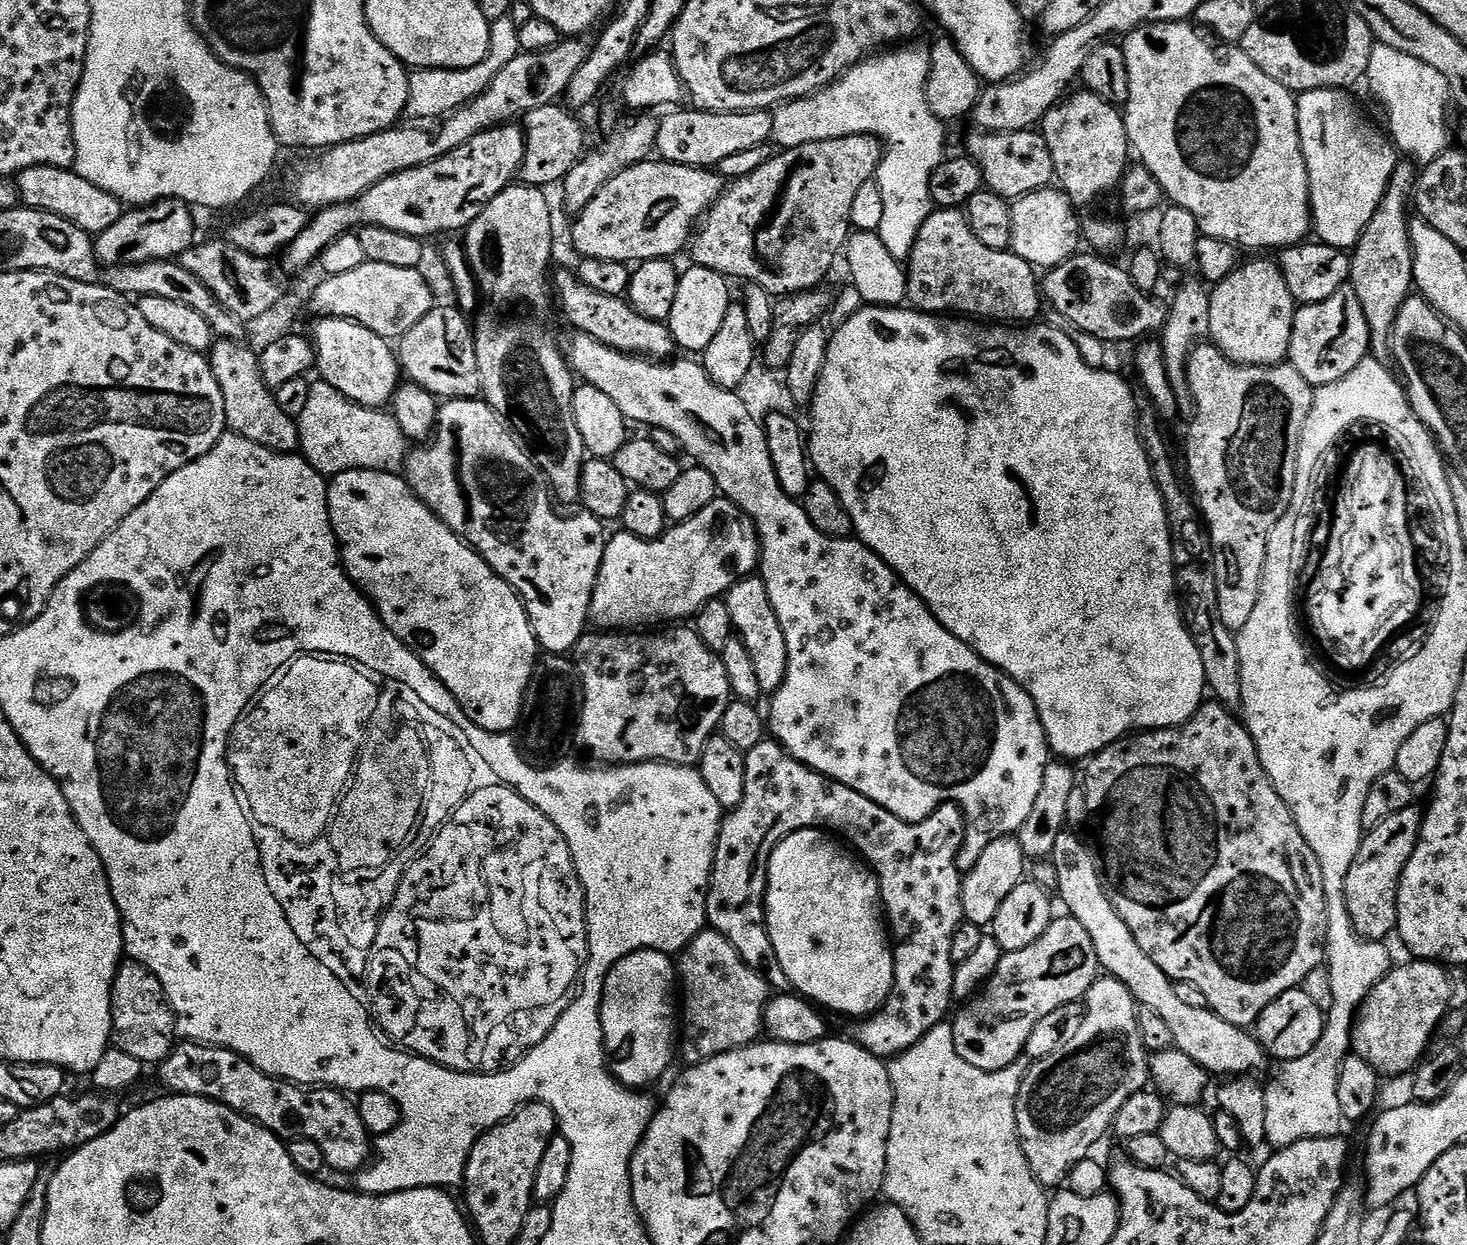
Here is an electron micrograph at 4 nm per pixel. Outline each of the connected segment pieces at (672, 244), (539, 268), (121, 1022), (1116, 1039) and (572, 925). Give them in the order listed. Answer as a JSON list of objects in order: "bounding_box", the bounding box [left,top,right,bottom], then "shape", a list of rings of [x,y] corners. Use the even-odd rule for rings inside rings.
[{"bounding_box":[572,158,726,264],"shape":[[[649,158],[643,160],[641,164],[630,166],[626,170],[622,170],[613,180],[608,180],[606,186],[602,186],[602,190],[598,190],[598,194],[591,200],[588,205],[575,217],[576,225],[572,228],[572,244],[581,253],[579,254],[586,260],[609,260],[610,262],[618,262],[619,264],[628,264],[635,262],[643,262],[646,260],[666,260],[676,258],[680,251],[689,247],[690,241],[693,239],[694,233],[697,231],[698,225],[708,215],[709,210],[719,202],[721,196],[726,191],[725,177],[721,176],[719,171],[711,168],[695,168],[694,166],[682,166],[681,164],[672,164],[668,160],[659,158]]]},{"bounding_box":[462,182,553,312],"shape":[[[523,182],[509,186],[485,206],[482,214],[478,214],[478,218],[474,218],[472,225],[463,233],[462,247],[483,299],[485,296],[496,304],[525,304],[536,312],[546,311],[548,303],[553,303],[550,272],[548,276],[548,263],[552,260],[552,208],[544,195],[541,189],[529,188]]]},{"bounding_box":[112,962,177,1066],"shape":[[[124,962],[116,972],[112,983],[112,1040],[115,1047],[138,1058],[145,1066],[159,1066],[171,1054],[177,1043],[176,1016],[172,1012],[172,1007],[168,1005],[168,999],[162,990],[162,982],[158,982],[158,978],[154,978],[154,974],[146,970],[146,966]]]},{"bounding_box":[1016,974,1150,1190],"shape":[[[1107,974],[1101,975],[1094,983],[1092,989],[1088,991],[1086,997],[1086,1011],[1084,1013],[1084,1021],[1082,1026],[1078,1028],[1078,1034],[1074,1034],[1074,1038],[1070,1038],[1070,1042],[1066,1042],[1066,1046],[1062,1046],[1062,1050],[1054,1050],[1054,1054],[1050,1054],[1050,1058],[1042,1058],[1041,1060],[1029,1063],[1028,1073],[1024,1075],[1024,1080],[1020,1083],[1020,1093],[1016,1099],[1016,1125],[1020,1134],[1020,1145],[1022,1146],[1028,1165],[1036,1176],[1036,1181],[1043,1184],[1045,1189],[1052,1190],[1069,1179],[1072,1169],[1078,1162],[1089,1159],[1092,1147],[1103,1138],[1107,1132],[1115,1125],[1118,1110],[1122,1110],[1122,1106],[1126,1102],[1126,1098],[1130,1098],[1136,1092],[1145,1091],[1146,1085],[1150,1080],[1150,1053],[1144,1046],[1142,1038],[1142,1030],[1140,1029],[1140,1013],[1137,1000],[1132,996],[1132,991],[1126,987],[1122,981],[1115,980],[1113,976]]]},{"bounding_box":[373,783,588,1072],"shape":[[[498,783],[496,786],[486,786],[486,790],[478,790],[478,794],[458,806],[448,823],[433,837],[428,846],[427,859],[421,860],[412,868],[403,887],[397,886],[396,897],[387,905],[380,918],[380,929],[373,946],[410,946],[410,962],[404,958],[404,950],[384,950],[376,954],[373,961],[373,1019],[376,1020],[379,1031],[389,1041],[395,1042],[401,1049],[423,1056],[425,1060],[434,1060],[443,1068],[452,1068],[455,1072],[502,1072],[512,1067],[522,1060],[530,1049],[538,1046],[538,1042],[542,1042],[546,1034],[550,1034],[550,1030],[565,1010],[566,1001],[569,999],[568,990],[571,986],[573,989],[581,979],[584,962],[588,958],[588,913],[584,903],[584,888],[576,873],[576,863],[572,861],[566,838],[562,838],[558,826],[554,826],[554,822],[550,822],[550,818],[546,818],[542,810],[526,802],[526,798],[522,798],[508,785]]]}]

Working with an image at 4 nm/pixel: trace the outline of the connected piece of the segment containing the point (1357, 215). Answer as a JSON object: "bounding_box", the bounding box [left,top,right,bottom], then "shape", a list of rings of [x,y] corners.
{"bounding_box":[1296,88,1398,250],"shape":[[[1319,88],[1299,93],[1296,101],[1300,149],[1304,151],[1308,167],[1308,201],[1312,204],[1314,236],[1319,243],[1345,250],[1355,248],[1358,238],[1362,238],[1362,230],[1366,230],[1370,218],[1374,218],[1374,210],[1378,210],[1388,192],[1388,183],[1398,163],[1397,149],[1390,143],[1389,137],[1385,133],[1384,137],[1360,113],[1359,106],[1348,94],[1339,88]]]}

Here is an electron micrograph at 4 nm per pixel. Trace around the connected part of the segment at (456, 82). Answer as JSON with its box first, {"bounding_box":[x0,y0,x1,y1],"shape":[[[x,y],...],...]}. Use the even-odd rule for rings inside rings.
{"bounding_box":[407,15,520,122],"shape":[[[511,15],[503,16],[491,21],[492,37],[486,58],[469,68],[421,68],[413,71],[408,78],[410,94],[408,95],[407,115],[416,122],[432,122],[437,118],[443,118],[455,108],[461,108],[466,102],[470,102],[475,96],[480,96],[494,82],[494,74],[506,66],[506,62],[514,62],[514,58],[520,55],[520,43],[518,42],[518,28],[514,26]]]}

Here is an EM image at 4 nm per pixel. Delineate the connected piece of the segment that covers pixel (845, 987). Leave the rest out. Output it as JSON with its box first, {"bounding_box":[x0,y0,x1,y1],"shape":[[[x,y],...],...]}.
{"bounding_box":[764,828,896,1018],"shape":[[[803,828],[778,842],[768,863],[764,915],[768,918],[774,954],[789,985],[799,995],[821,1009],[829,1008],[832,1012],[855,1018],[867,1018],[883,1008],[892,993],[896,963],[880,903],[880,883],[867,863],[853,855],[835,835],[819,828]]]}

